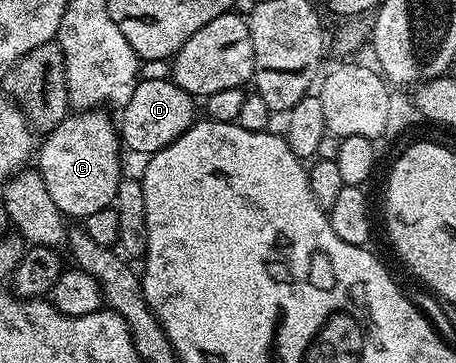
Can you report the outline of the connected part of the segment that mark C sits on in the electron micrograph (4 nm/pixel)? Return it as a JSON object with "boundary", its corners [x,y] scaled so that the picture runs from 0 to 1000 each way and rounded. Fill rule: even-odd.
{"boundary":[[[217,298],[149,311],[145,331],[92,383],[94,405],[83,405],[86,479],[99,496],[99,518],[107,518],[116,562],[149,603],[180,606],[237,576],[261,526],[263,366],[235,314],[241,311]]]}

